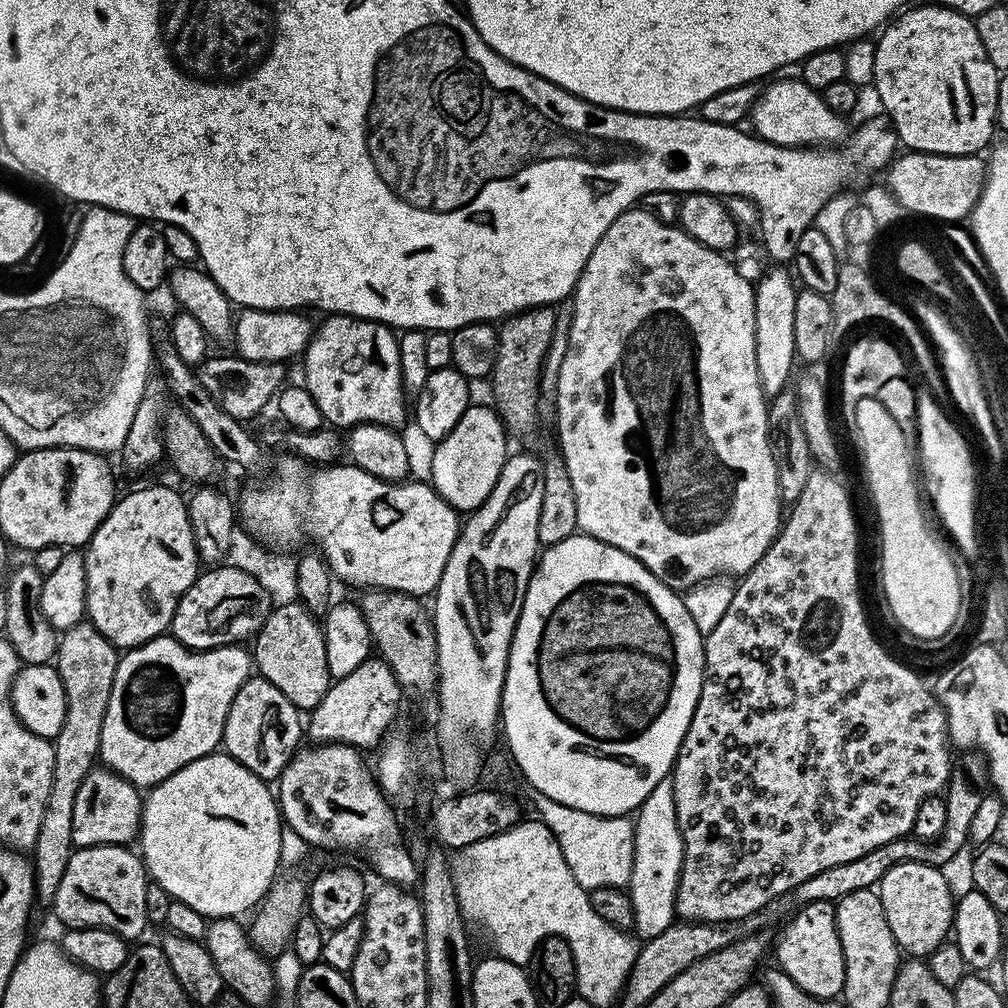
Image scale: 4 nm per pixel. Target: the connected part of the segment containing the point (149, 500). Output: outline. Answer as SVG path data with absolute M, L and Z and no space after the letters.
M148 486L142 490L136 490L124 498L123 496L113 505L110 514L100 524L98 530L92 535L84 550L84 565L86 566L87 578L87 602L85 611L89 621L96 629L113 645L120 650L136 648L147 641L163 635L172 624L172 618L176 613L181 594L190 588L200 573L200 559L194 542L193 530L190 526L188 506L185 497L180 496L174 489L168 486Z

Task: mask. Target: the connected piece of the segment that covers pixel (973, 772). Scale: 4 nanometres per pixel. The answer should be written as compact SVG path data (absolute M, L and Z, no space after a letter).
M968 750L961 756L963 756L962 765L959 763L949 773L949 781L944 794L947 802L946 826L943 827L943 832L937 840L905 838L886 842L886 846L878 846L878 850L870 850L870 854L862 854L862 858L854 858L854 862L842 862L842 866L830 866L830 870L822 870L818 874L806 878L806 882L802 882L797 888L792 889L791 899L796 899L797 905L800 906L819 900L835 902L846 898L846 894L854 894L854 890L875 889L886 874L886 870L899 864L918 862L940 868L950 861L958 850L967 845L970 821L974 818L978 806L981 805L981 798L989 783L988 760L985 759L983 753Z

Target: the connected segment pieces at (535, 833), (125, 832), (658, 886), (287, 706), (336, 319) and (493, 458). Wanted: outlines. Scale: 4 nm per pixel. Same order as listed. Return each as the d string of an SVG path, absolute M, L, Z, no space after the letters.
M539 819L527 820L494 838L486 838L459 849L451 857L452 878L460 912L465 921L477 920L488 931L496 947L495 955L512 964L527 965L536 947L546 937L561 936L574 954L577 993L586 997L594 1006L615 1005L636 961L637 941L632 941L627 931L616 928L598 916L591 905L589 893L574 878L574 874L570 874L570 866L566 866L566 858L562 858L562 850L552 831L541 824Z
M93 767L78 786L78 794L74 798L73 849L103 844L131 845L140 835L141 811L141 789L107 767Z
M665 777L654 786L654 790L640 804L634 816L635 854L632 863L631 878L626 891L630 895L633 908L633 929L640 934L641 941L649 940L662 934L675 921L677 882L680 880L681 864L684 861L684 843L674 810L674 792L671 777Z
M253 674L234 694L234 702L230 702L230 714L226 714L224 739L222 748L227 755L234 757L250 774L265 782L279 781L282 770L301 747L302 720L301 713L292 705L290 698L278 690L266 678Z
M329 315L327 318L324 318L324 321L318 324L318 327L313 331L312 340L302 353L302 361L303 360L304 377L302 377L302 383L304 387L308 389L308 393L314 398L314 402L318 402L318 410L323 414L325 421L327 421L329 425L335 426L340 430L351 430L358 424L381 424L387 428L399 429L401 427L400 423L402 423L407 416L409 419L409 405L408 408L404 405L406 395L402 380L402 366L400 365L399 358L399 339L397 333L389 328L388 325L379 324L377 320L357 320L355 316Z
M473 403L466 410L466 414L462 414L462 418L458 418L458 426L454 426L454 430L450 430L450 434L446 434L446 438L433 447L436 449L432 452L430 483L436 489L436 493L451 508L456 509L457 513L471 514L475 512L482 502L486 502L490 490L494 490L494 486L502 474L502 466L510 455L510 449L504 445L504 435L506 435L504 422L500 419L495 407L483 408L482 405Z

